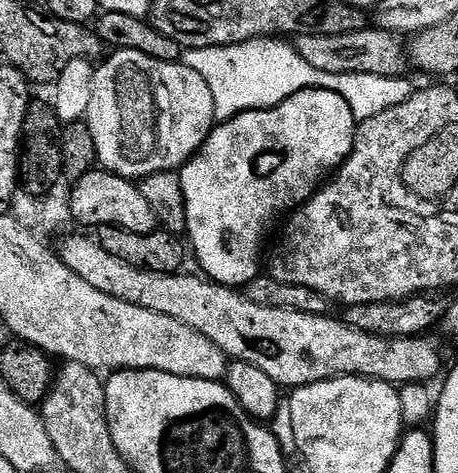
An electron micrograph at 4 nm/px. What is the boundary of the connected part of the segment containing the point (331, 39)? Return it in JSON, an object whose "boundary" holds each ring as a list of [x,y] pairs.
{"boundary":[[[379,29],[337,35],[297,35],[294,46],[297,53],[310,61],[314,69],[331,75],[378,75],[381,79],[395,79],[403,76],[403,71],[410,67],[405,40],[399,35]]]}

